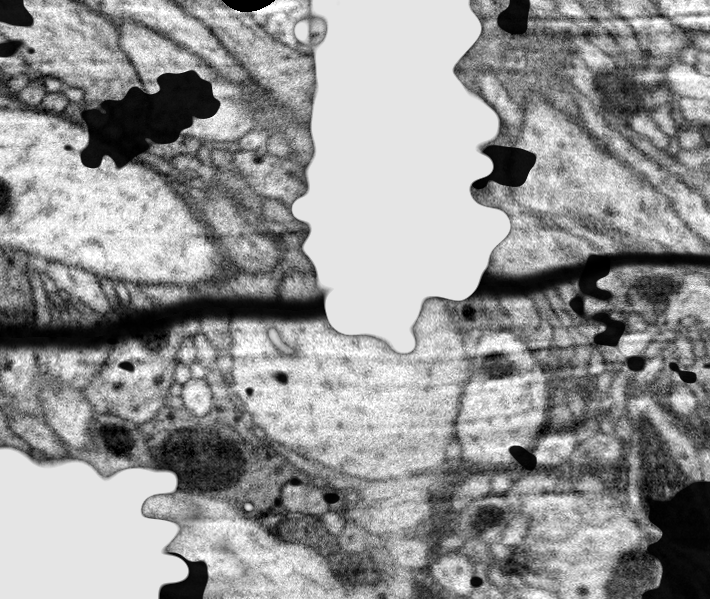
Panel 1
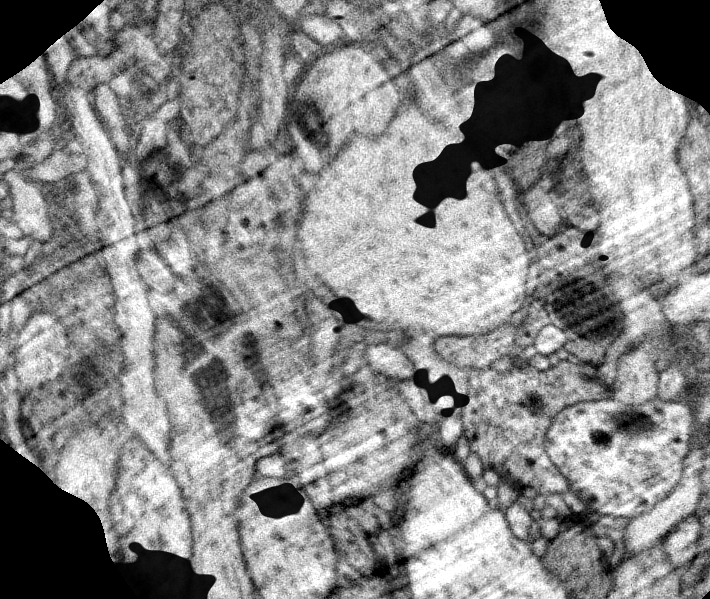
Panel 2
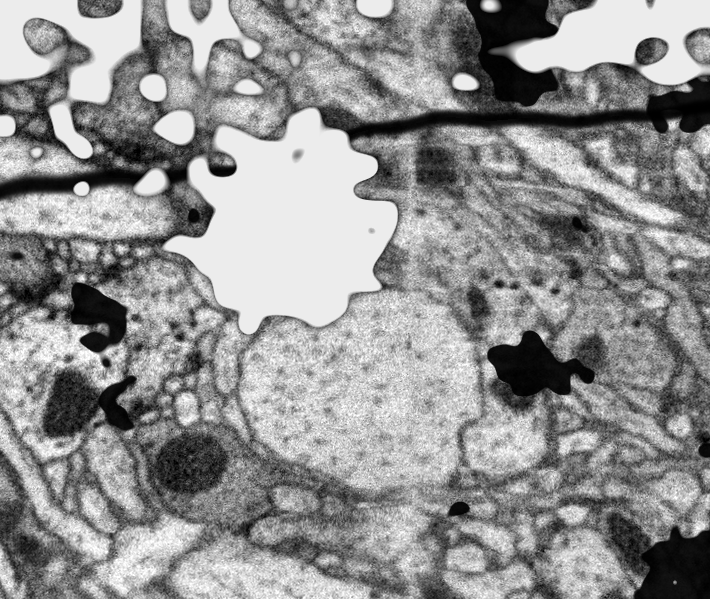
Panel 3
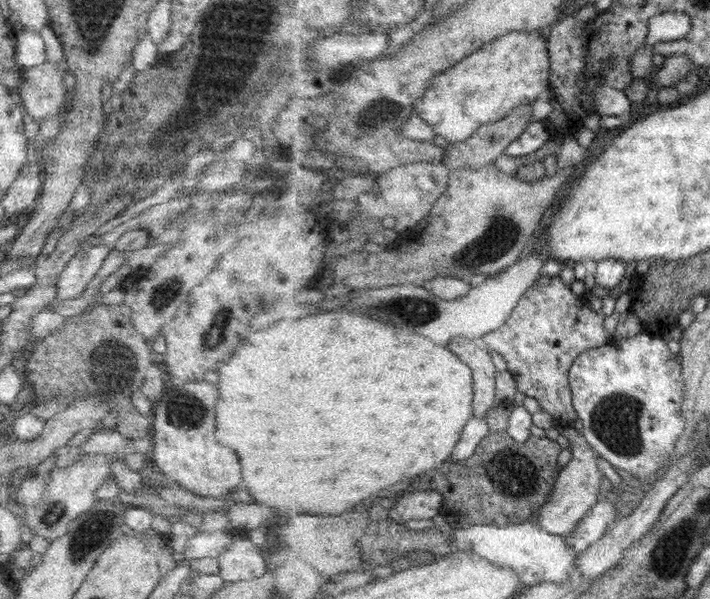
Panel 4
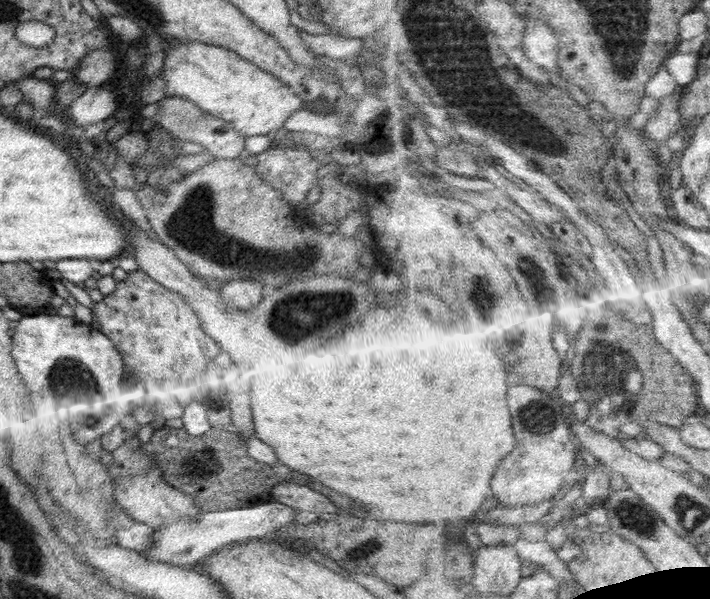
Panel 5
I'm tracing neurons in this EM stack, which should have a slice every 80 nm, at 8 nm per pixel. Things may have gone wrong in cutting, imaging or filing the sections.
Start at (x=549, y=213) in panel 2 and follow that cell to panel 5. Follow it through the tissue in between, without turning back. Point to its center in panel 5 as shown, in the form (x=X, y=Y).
(x=296, y=495)

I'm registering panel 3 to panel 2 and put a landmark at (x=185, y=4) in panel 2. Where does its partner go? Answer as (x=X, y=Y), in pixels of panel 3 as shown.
(x=688, y=361)

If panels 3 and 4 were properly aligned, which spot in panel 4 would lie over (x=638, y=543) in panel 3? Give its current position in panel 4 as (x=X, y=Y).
(x=75, y=545)

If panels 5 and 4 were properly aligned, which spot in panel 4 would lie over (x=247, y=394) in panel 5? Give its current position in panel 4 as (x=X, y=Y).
(x=475, y=385)

